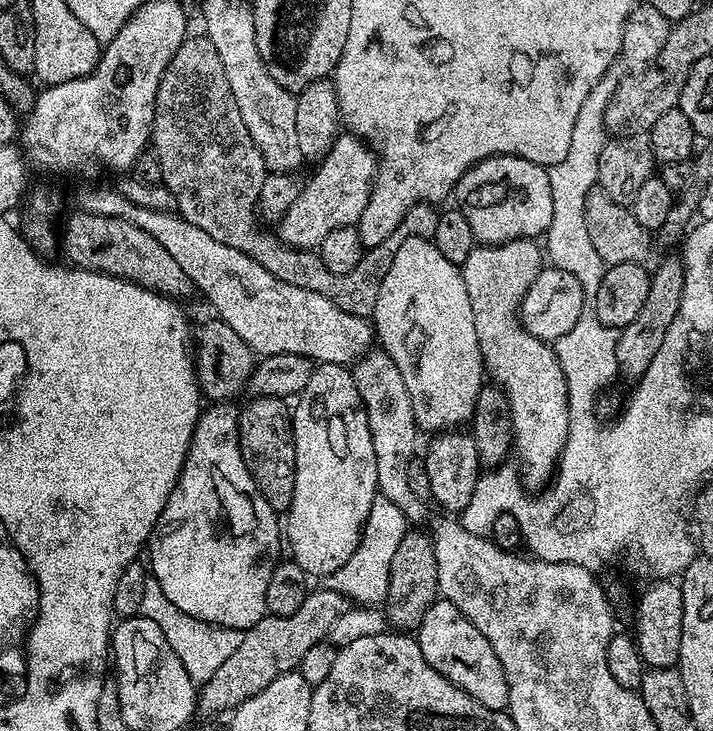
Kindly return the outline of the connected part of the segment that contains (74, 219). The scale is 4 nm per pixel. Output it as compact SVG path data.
M73 211L68 225L62 228L62 252L68 255L67 263L77 268L91 268L93 272L104 272L117 280L128 280L140 284L152 292L169 298L193 295L194 286L190 278L174 257L156 239L150 238L146 230L138 230L136 224L122 218L106 218L98 214Z

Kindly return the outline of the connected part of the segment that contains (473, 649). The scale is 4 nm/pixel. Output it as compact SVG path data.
M437 598L430 610L426 610L426 618L422 618L415 638L420 643L422 658L426 658L426 662L430 662L430 666L434 666L438 674L454 682L454 686L458 686L460 691L482 702L482 706L486 706L488 710L503 712L507 709L510 690L502 662L498 662L498 654L494 654L494 646L486 642L482 630L478 630L478 626L474 626L474 622L470 622L470 618L466 618L466 614L458 610L458 606Z

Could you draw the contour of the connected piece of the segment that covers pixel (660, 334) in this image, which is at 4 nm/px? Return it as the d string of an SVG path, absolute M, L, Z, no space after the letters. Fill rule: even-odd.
M679 255L668 256L655 269L651 269L650 294L646 294L646 303L638 310L634 322L619 329L616 342L617 366L619 375L639 378L650 366L654 354L658 354L658 346L662 346L662 338L666 338L666 330L670 330L670 322L678 314L678 306L682 306L684 297L684 262Z

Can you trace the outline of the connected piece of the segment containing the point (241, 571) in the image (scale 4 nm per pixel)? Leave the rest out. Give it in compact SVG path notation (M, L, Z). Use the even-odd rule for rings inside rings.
M216 402L208 407L205 407L200 413L200 421L196 424L196 429L192 435L190 450L186 454L186 462L182 466L178 482L174 486L174 490L162 510L162 514L158 518L154 535L146 545L146 556L152 559L152 564L150 563L151 579L156 580L158 586L162 586L162 594L166 594L166 598L170 598L170 602L174 602L174 606L178 606L178 610L182 610L207 624L217 624L223 628L247 630L253 628L268 612L266 586L270 582L270 574L274 574L277 563L282 556L282 553L280 553L280 544L282 548L282 524L281 521L280 524L276 521L279 520L278 514L270 506L270 502L266 502L266 498L262 498L254 478L246 470L246 462L242 458L240 439L238 438L240 408L232 402Z

